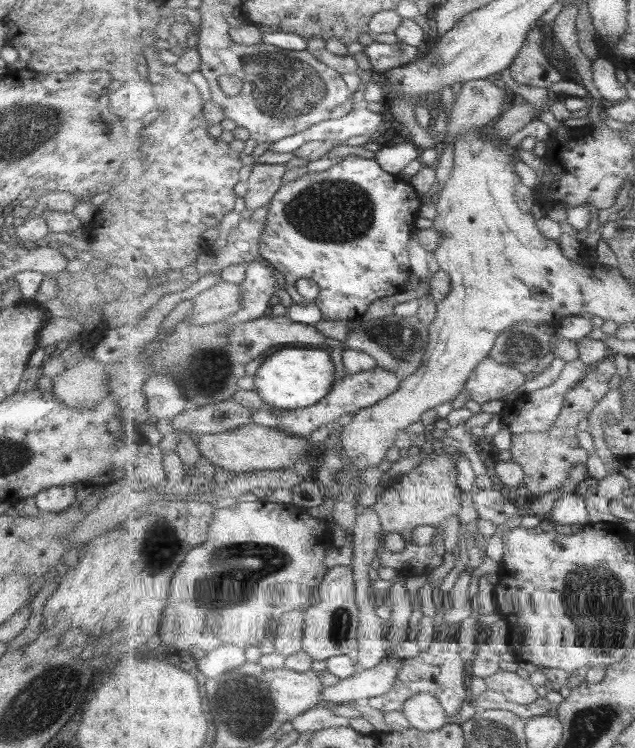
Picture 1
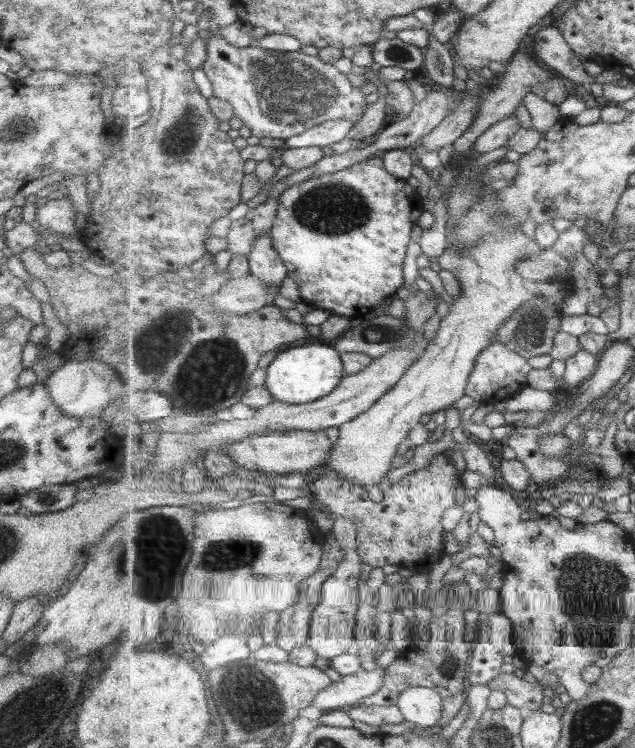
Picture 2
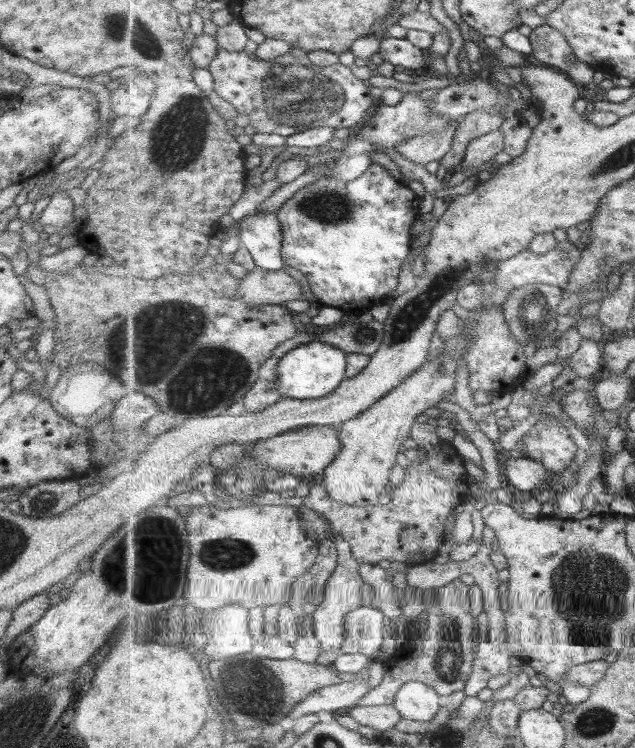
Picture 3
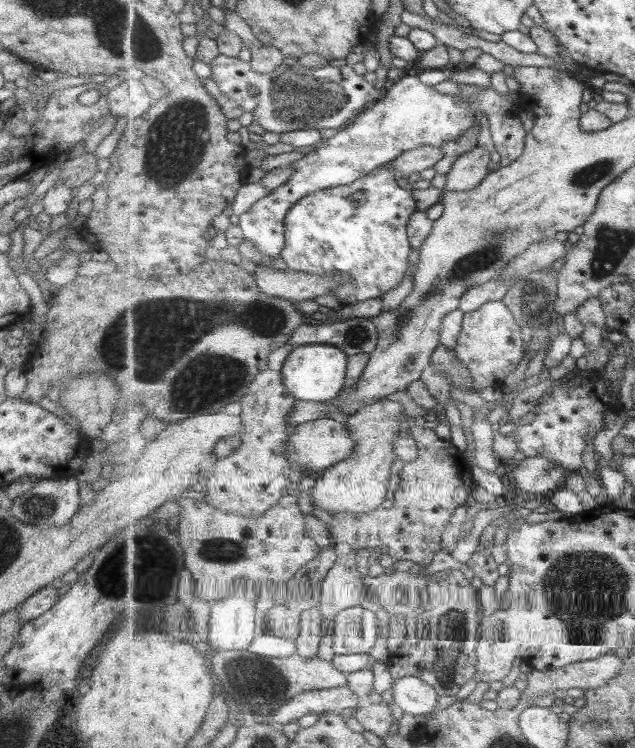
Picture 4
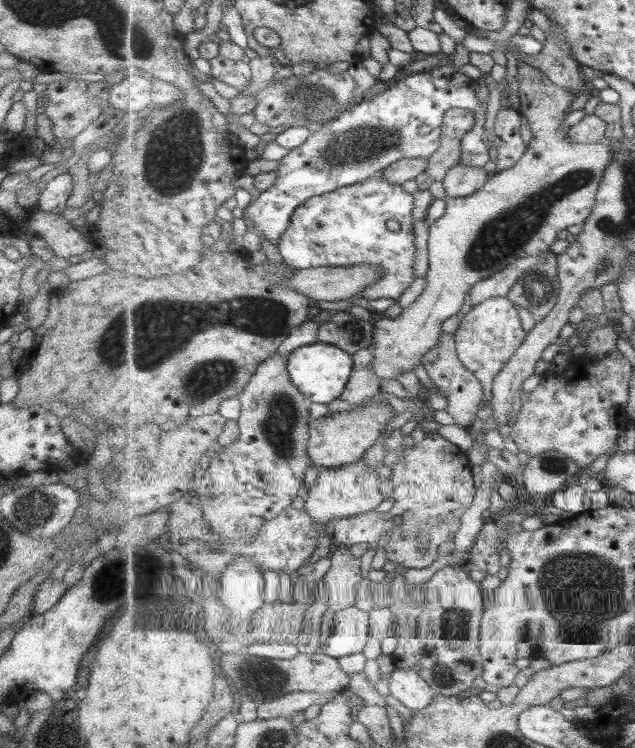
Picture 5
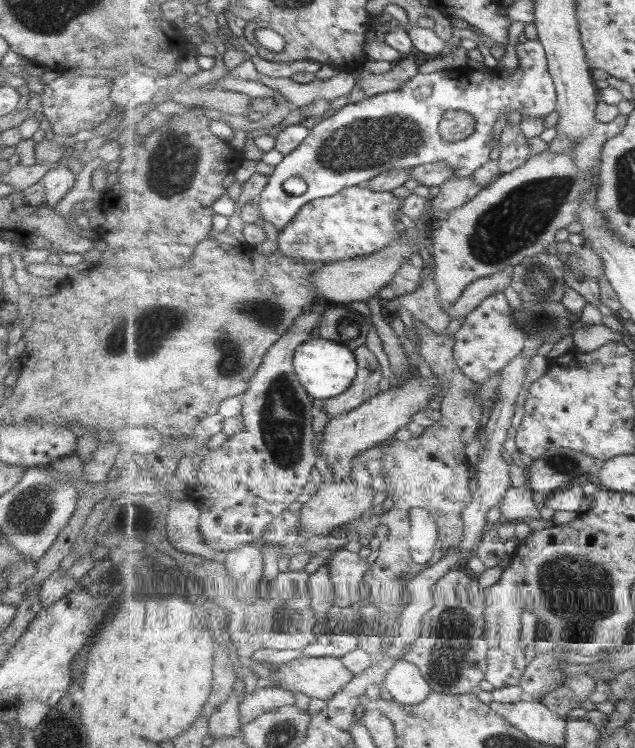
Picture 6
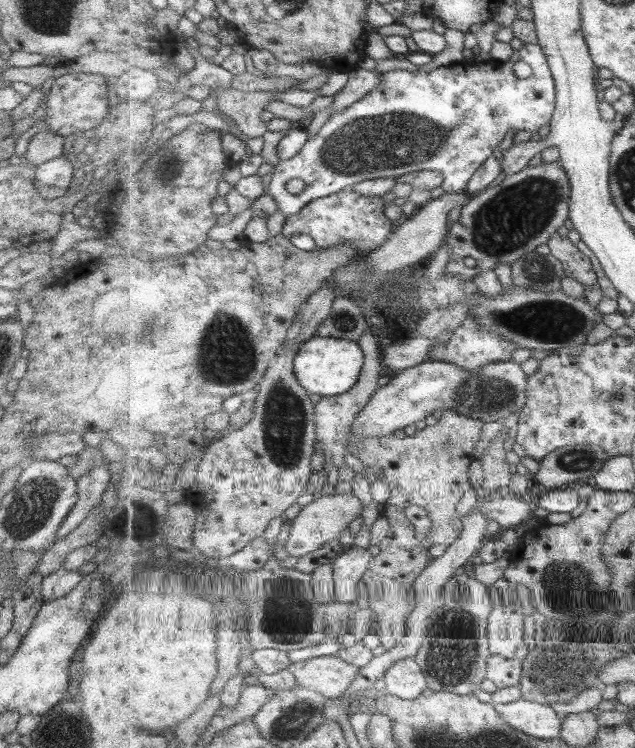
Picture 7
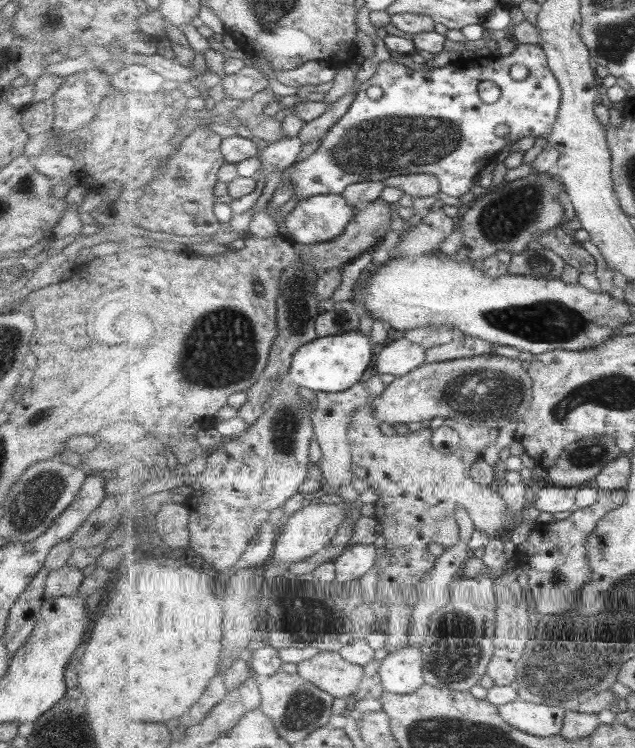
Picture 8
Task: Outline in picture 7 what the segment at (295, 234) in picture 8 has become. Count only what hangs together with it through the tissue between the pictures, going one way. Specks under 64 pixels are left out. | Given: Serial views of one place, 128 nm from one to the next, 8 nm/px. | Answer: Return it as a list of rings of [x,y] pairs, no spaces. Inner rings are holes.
[[[346,189],[338,194],[311,201],[299,214],[286,219],[281,234],[285,238],[293,234],[307,234],[313,238],[316,247],[323,250],[349,242],[362,253],[368,253],[384,245],[391,238],[396,226],[396,223],[385,216],[383,198],[361,195]]]

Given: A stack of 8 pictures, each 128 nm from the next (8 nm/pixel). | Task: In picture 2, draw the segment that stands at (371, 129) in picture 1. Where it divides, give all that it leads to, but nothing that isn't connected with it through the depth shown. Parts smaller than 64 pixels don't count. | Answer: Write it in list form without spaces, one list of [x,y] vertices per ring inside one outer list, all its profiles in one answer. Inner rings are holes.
[[[361,116],[354,120],[329,120],[319,126],[306,130],[304,133],[296,134],[285,141],[289,149],[307,148],[312,146],[331,146],[335,142],[341,142],[347,138],[347,134],[353,130],[353,126],[361,120]]]

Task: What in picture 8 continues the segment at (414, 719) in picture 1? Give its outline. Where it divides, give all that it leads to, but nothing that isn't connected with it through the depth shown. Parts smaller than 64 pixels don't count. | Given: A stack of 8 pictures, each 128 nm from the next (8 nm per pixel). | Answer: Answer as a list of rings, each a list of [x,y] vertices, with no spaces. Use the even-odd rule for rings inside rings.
[[[409,647],[388,654],[378,673],[384,691],[409,694],[425,684],[423,678],[423,652]]]

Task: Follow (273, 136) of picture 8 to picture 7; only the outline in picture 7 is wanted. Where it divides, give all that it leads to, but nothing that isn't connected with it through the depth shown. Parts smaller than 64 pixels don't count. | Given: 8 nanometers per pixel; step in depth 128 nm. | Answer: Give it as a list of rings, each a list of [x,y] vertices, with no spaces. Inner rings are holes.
[[[233,88],[214,91],[217,109],[235,122],[245,139],[261,137],[269,130],[259,116],[265,105],[276,100],[273,94],[277,92],[245,92]]]

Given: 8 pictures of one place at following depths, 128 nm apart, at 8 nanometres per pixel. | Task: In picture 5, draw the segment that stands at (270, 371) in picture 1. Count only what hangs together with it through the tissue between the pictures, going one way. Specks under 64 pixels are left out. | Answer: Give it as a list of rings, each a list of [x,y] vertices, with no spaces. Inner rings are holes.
[[[315,342],[297,347],[289,354],[288,369],[295,386],[307,396],[311,402],[331,404],[345,392],[345,387],[351,380],[355,360],[353,354],[333,344]]]

